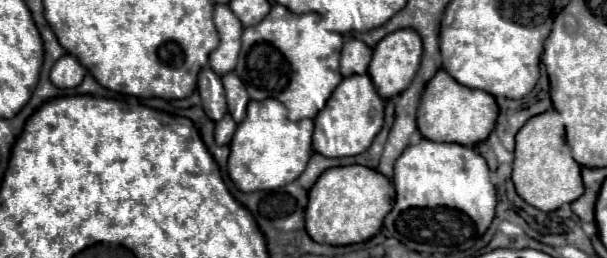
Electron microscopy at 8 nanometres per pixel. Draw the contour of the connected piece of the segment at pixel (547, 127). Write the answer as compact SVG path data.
M546 110L530 118L516 134L516 154L512 170L514 186L530 206L544 212L558 210L562 204L574 202L584 192L580 164L570 154L564 134L564 122L558 116L560 114L556 110Z

